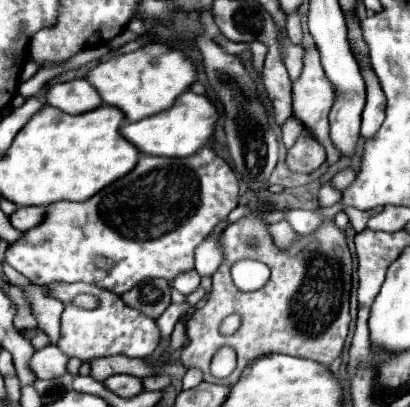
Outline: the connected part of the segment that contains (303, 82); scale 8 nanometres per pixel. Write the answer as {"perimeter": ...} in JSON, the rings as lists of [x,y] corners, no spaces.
{"perimeter":[[[316,48],[306,50],[306,58],[304,58],[304,70],[302,76],[292,84],[292,108],[294,108],[294,116],[298,116],[304,126],[314,134],[314,138],[326,148],[328,152],[328,164],[334,164],[340,158],[340,152],[334,148],[334,142],[330,140],[330,130],[328,130],[328,112],[334,104],[334,88],[330,84],[330,80],[326,78],[322,64],[320,64],[320,56]]]}

